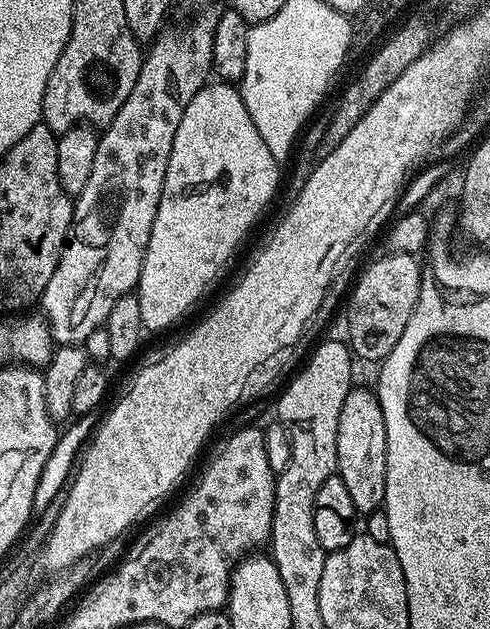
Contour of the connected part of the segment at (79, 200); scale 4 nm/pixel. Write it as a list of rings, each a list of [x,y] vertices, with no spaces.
[[[210,17],[183,31],[159,31],[145,52],[140,77],[136,77],[136,85],[132,85],[128,101],[120,105],[120,113],[116,113],[116,117],[112,117],[112,121],[99,134],[96,161],[92,161],[92,177],[88,177],[84,193],[76,197],[69,238],[58,258],[56,273],[52,273],[52,281],[48,281],[40,300],[55,344],[85,344],[88,333],[105,324],[108,313],[112,313],[112,305],[137,288],[144,253],[148,249],[148,237],[152,233],[152,221],[156,221],[156,209],[160,205],[172,141],[176,137],[176,129],[180,129],[180,117],[184,117],[186,103],[206,86],[212,75],[213,36],[214,19]]]

